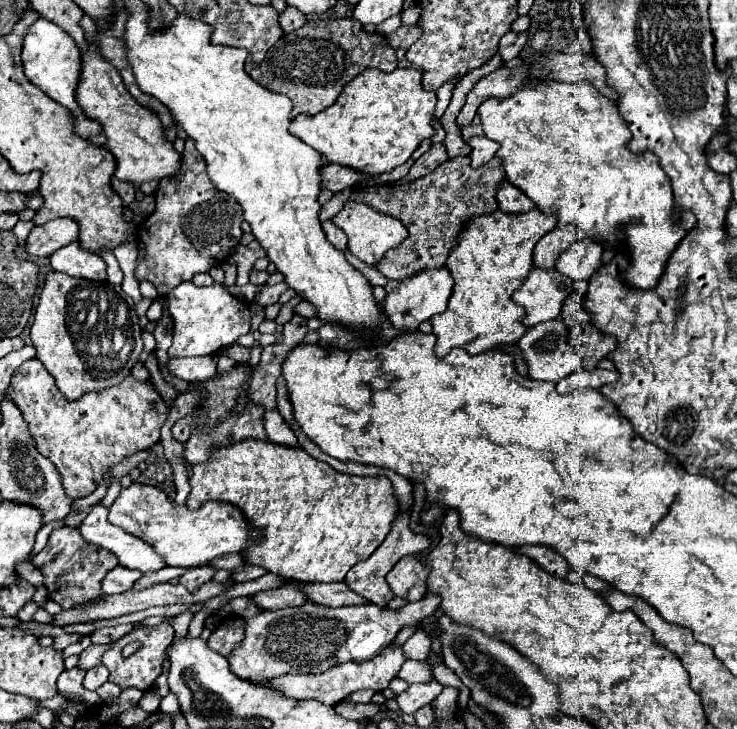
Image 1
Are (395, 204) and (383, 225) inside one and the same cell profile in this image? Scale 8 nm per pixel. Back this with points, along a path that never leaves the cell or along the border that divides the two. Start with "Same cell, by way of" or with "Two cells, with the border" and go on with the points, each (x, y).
Two cells, with the border (370, 206), (370, 208), (382, 214), (397, 218), (409, 232), (408, 238), (398, 248), (389, 250), (376, 267)

